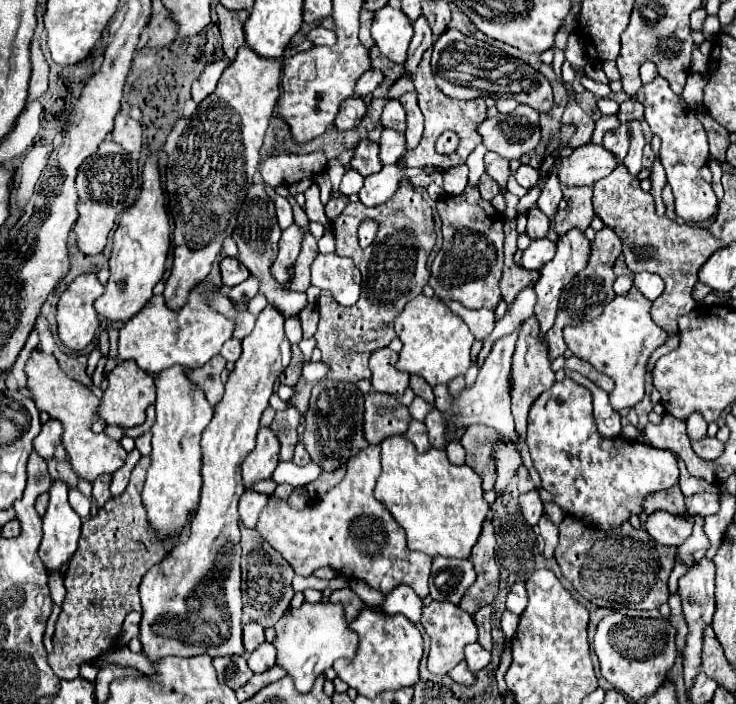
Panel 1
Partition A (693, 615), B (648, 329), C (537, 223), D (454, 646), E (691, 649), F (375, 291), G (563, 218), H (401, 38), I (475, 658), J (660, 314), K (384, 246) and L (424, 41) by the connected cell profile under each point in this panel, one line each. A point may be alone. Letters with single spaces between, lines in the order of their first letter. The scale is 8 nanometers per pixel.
A E
B
C
D
F K
G
H
I
J
L

